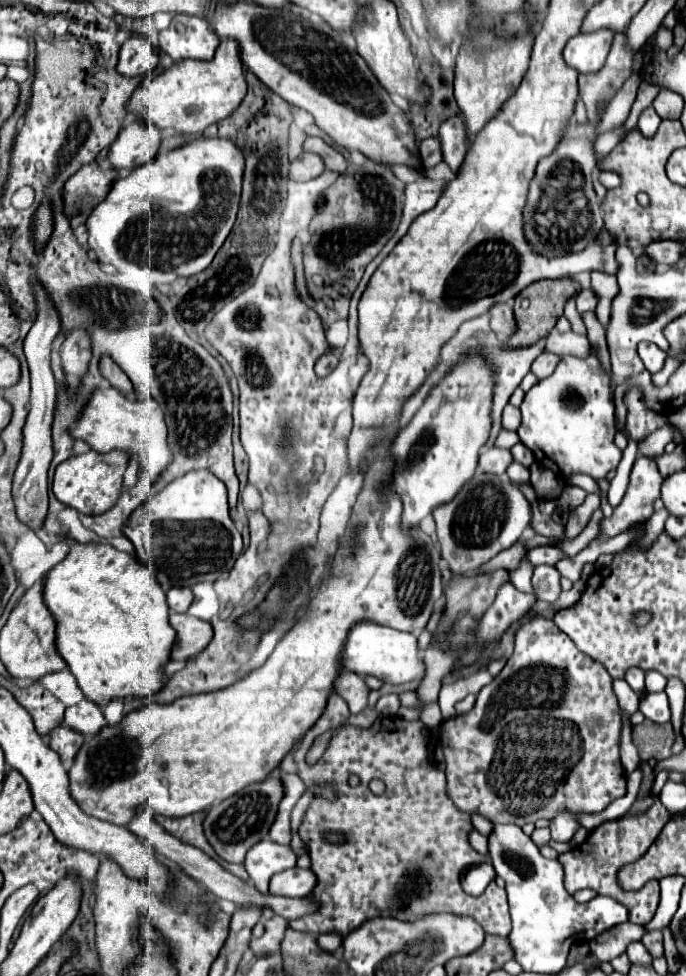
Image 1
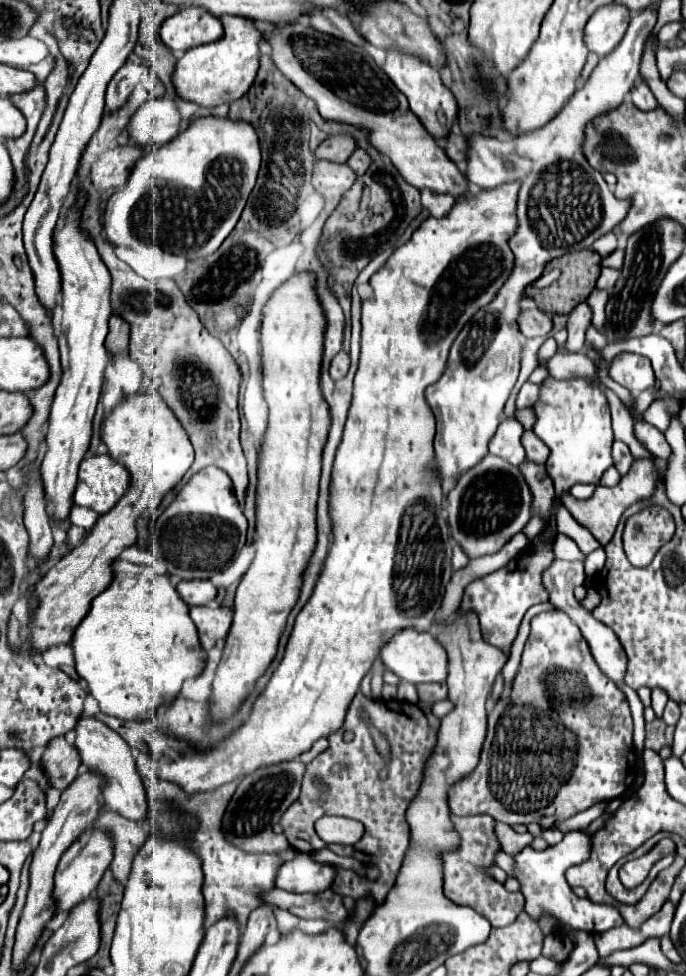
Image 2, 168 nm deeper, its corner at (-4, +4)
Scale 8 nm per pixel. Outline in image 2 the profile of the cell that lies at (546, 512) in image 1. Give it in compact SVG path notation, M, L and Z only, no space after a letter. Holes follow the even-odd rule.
M532 517L522 531L524 531L524 535L528 535L530 539L534 539L534 537L544 529L544 525L546 525L546 523L544 523L540 517Z

